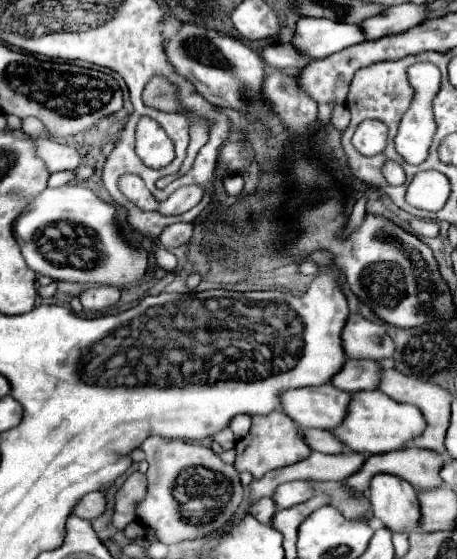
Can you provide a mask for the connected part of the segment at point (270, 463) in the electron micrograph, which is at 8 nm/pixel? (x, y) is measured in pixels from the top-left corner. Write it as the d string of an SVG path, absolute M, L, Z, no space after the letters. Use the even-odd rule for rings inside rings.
M275 410L271 414L263 414L263 416L253 416L253 424L251 430L245 438L237 440L237 460L235 460L235 468L237 472L251 472L253 478L263 478L267 472L289 466L293 462L299 462L301 458L307 458L311 454L309 446L305 446L297 426L293 424L291 418L287 418L281 410Z

